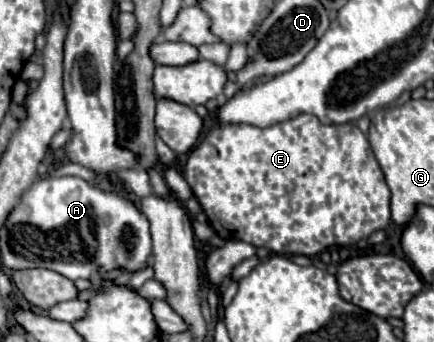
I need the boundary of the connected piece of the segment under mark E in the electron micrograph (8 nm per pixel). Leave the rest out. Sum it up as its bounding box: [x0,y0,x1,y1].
[185,115,391,257]

